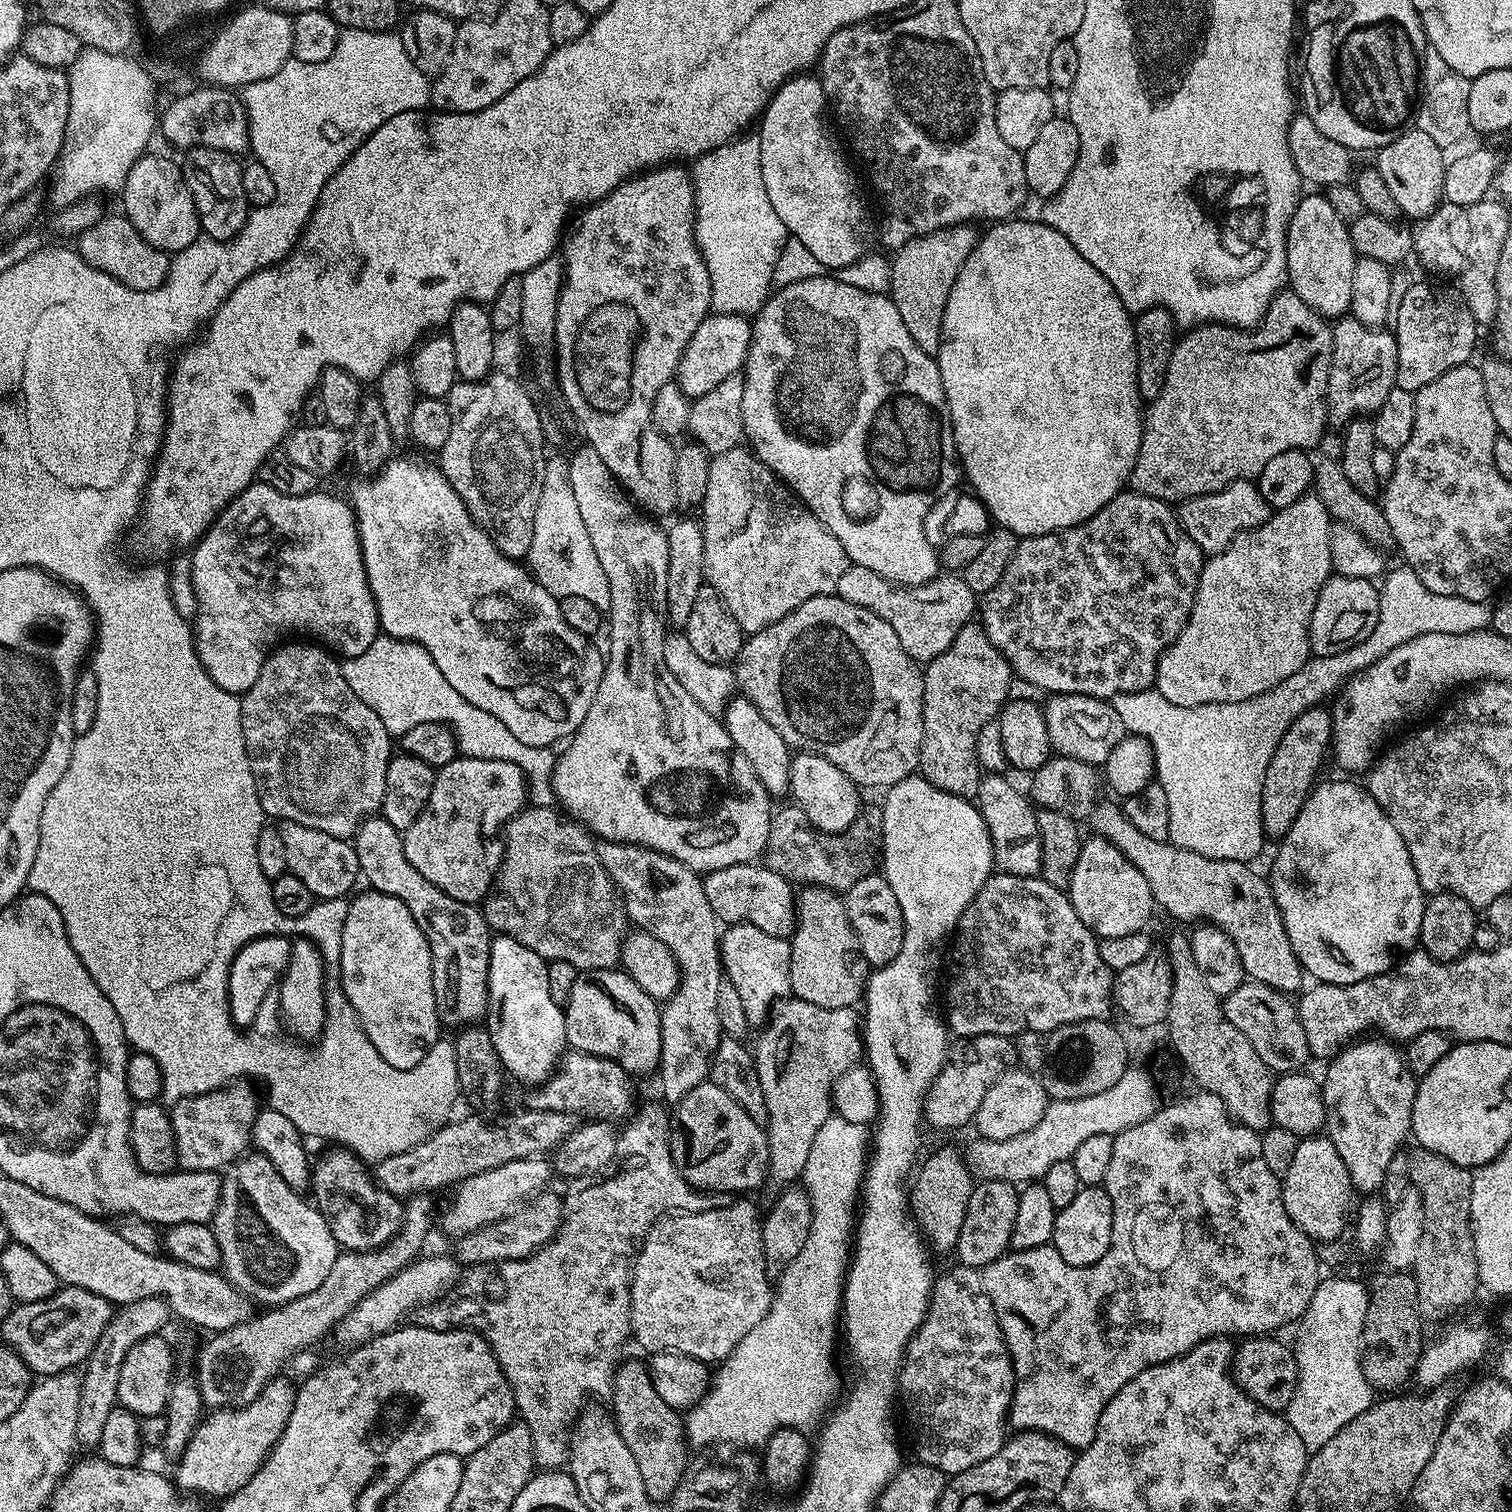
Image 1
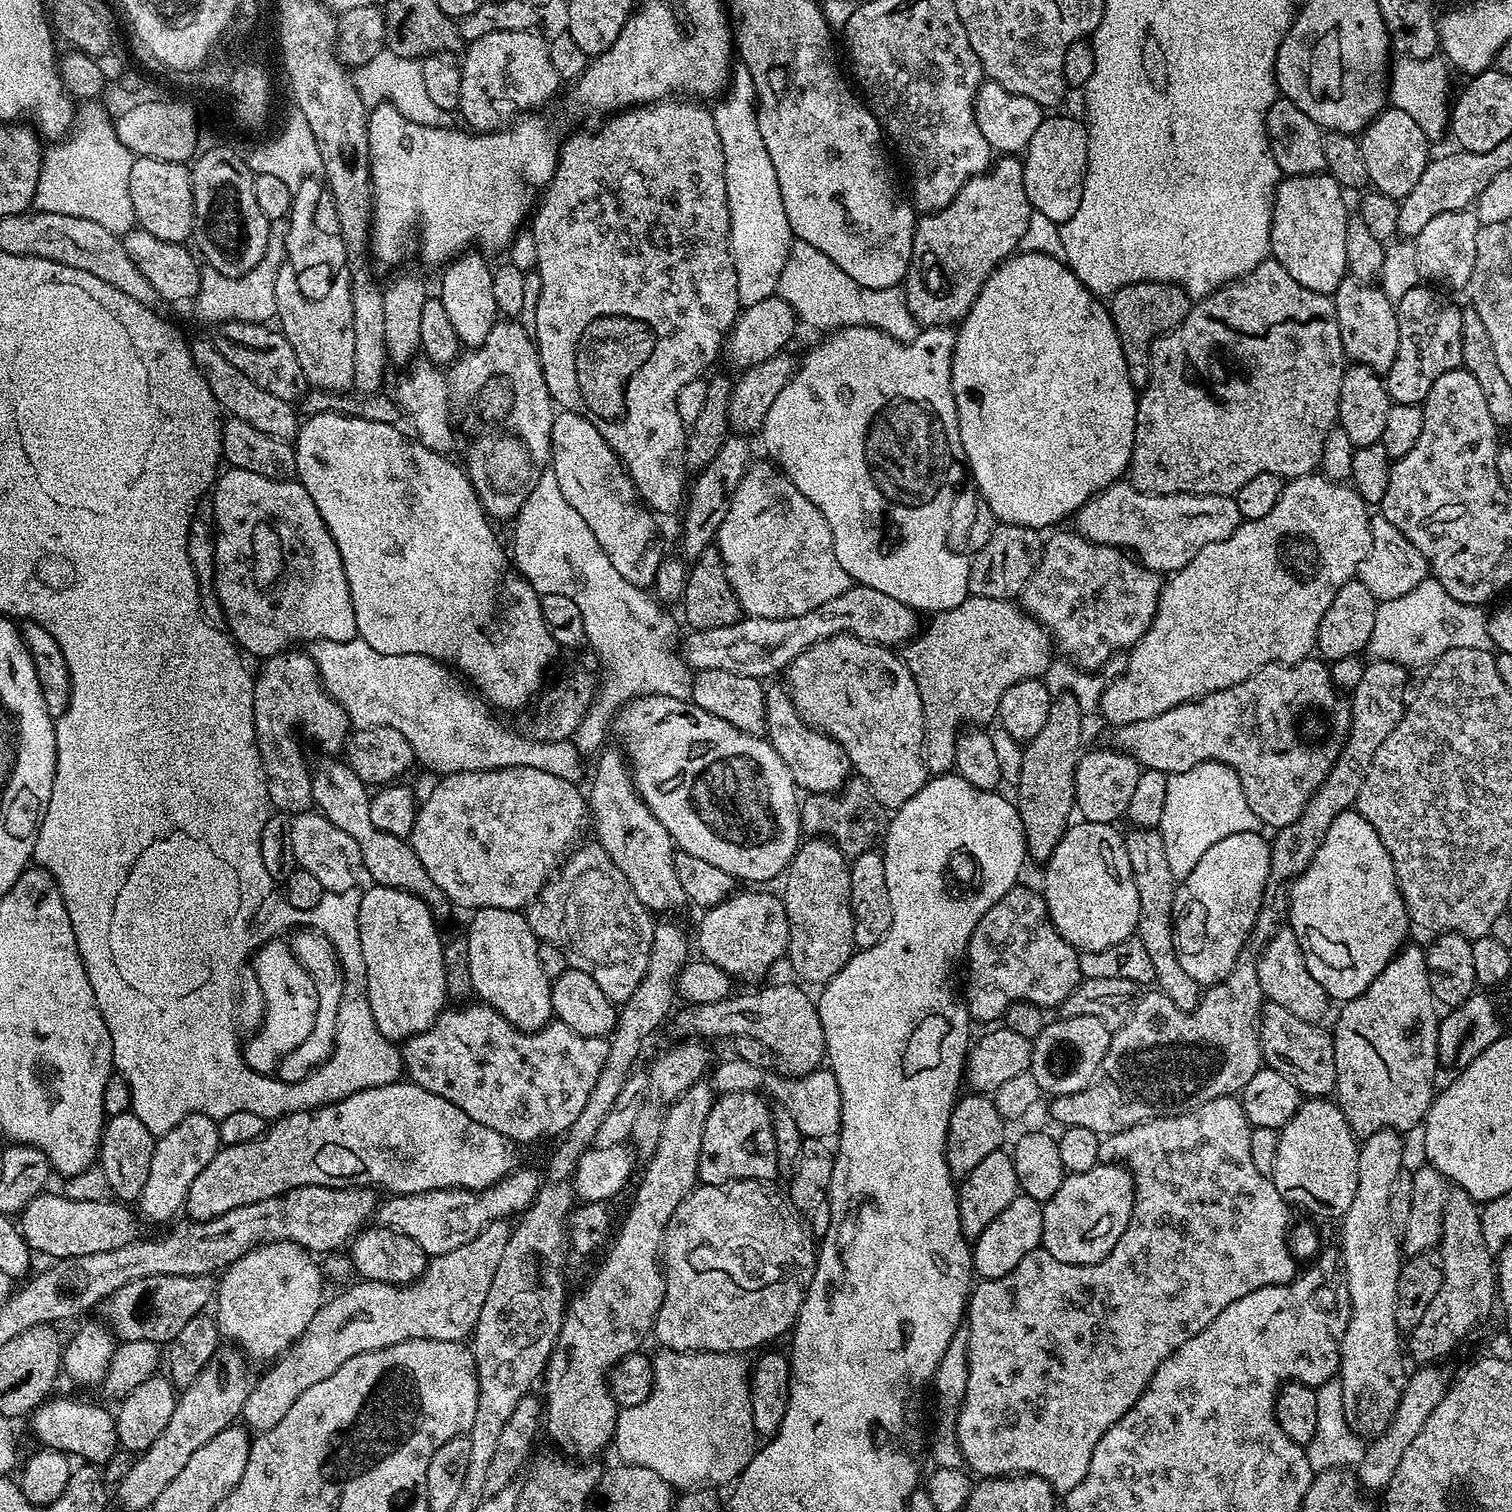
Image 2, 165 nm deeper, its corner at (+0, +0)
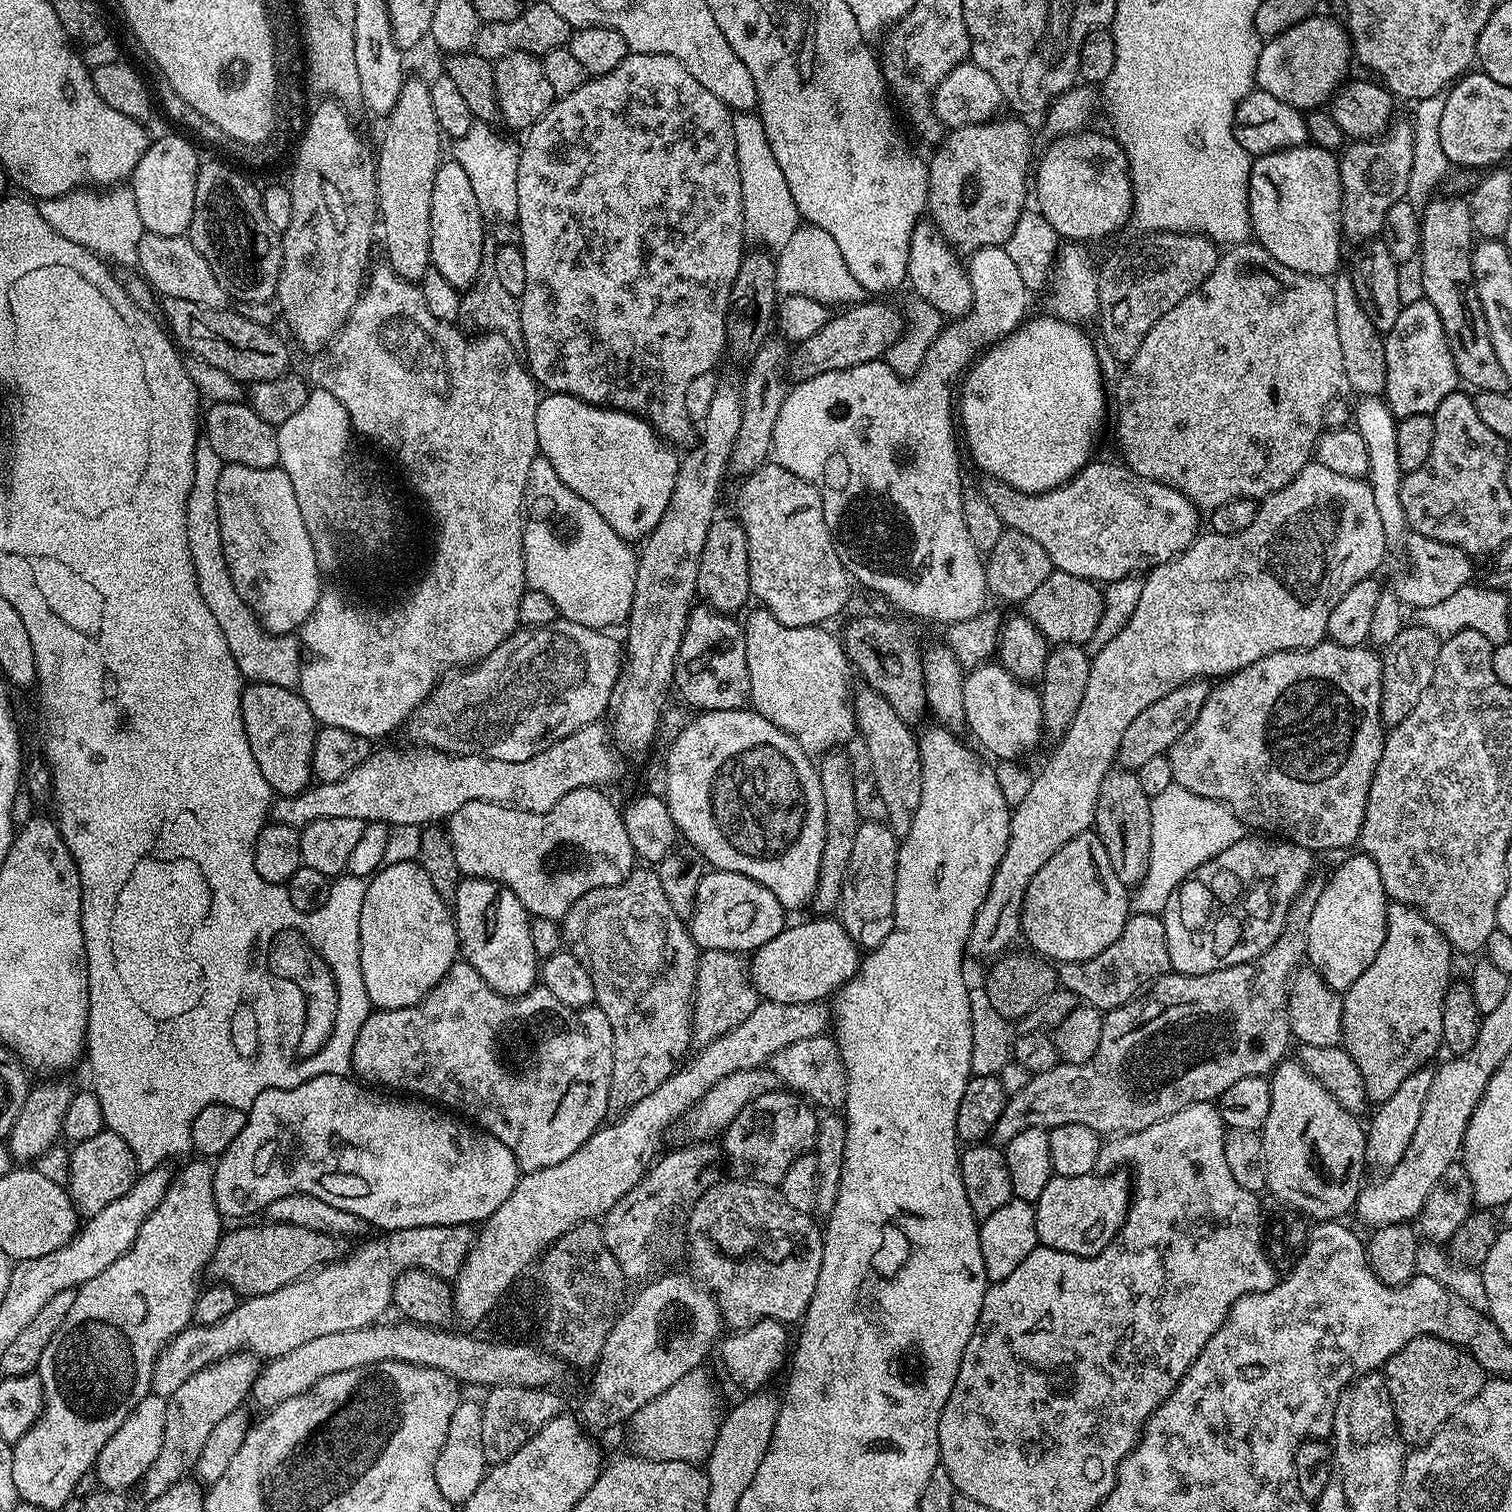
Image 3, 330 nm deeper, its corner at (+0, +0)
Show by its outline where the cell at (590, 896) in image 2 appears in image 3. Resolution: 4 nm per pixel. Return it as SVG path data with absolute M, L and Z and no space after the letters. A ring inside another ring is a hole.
M633 871L623 884L590 890L570 906L562 921L567 951L573 952L578 962L586 966L594 982L595 1007L610 1018L610 1030L614 1034L614 1066L610 1074L608 1116L612 1118L624 1116L638 1106L646 1094L654 1094L654 1090L676 1071L678 1061L685 1055L683 1052L693 1043L692 997L696 995L701 949L692 941L692 933L685 921L674 914L655 871L640 871Z

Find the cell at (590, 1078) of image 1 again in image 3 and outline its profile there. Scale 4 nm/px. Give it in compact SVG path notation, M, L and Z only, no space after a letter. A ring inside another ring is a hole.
M463 962L452 964L447 974L432 987L430 994L414 1006L406 1006L402 1010L373 1010L366 1018L362 1030L359 1031L358 1042L354 1044L352 1055L352 1072L361 1081L384 1090L395 1090L400 1094L415 1094L425 1101L435 1102L448 1110L455 1110L469 1121L477 1120L472 1122L479 1125L488 1135L498 1138L498 1142L502 1142L502 1146L506 1146L510 1154L514 1154L521 1173L546 1170L546 1166L558 1166L558 1162L566 1162L570 1154L577 1152L602 1127L608 1116L610 1074L613 1066L614 1034L610 1030L610 1018L606 1018L606 1014L602 1014L600 1008L562 1006L562 1002L558 1002L558 998L554 998L554 994L550 994L550 990L542 986L534 987L521 996L503 996L489 986L486 978L482 978L482 974L474 970L474 966Z

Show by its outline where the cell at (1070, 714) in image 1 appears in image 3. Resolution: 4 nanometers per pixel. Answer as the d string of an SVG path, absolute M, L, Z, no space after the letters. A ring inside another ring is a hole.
M1321 642L1315 644L1313 648L1295 648L1293 652L1275 652L1274 654L1266 654L1266 658L1258 658L1258 662L1250 662L1250 666L1239 668L1237 672L1233 672L1231 676L1221 679L1220 684L1211 689L1206 698L1206 702L1202 706L1202 710L1198 714L1198 718L1194 718L1194 722L1187 728L1178 738L1178 742L1174 742L1174 746L1168 749L1166 755L1170 762L1170 770L1172 771L1172 779L1178 785L1186 790L1190 790L1194 794L1202 794L1202 798L1210 798L1211 800L1220 800L1223 804L1228 805L1228 809L1234 813L1238 819L1249 829L1259 830L1264 834L1275 834L1277 837L1283 838L1291 843L1308 849L1313 854L1324 852L1327 848L1348 848L1351 844L1355 845L1360 838L1362 830L1362 822L1366 814L1366 798L1370 794L1370 782L1376 773L1376 764L1380 760L1380 755L1384 749L1384 738L1386 735L1385 725L1380 719L1380 703L1382 702L1382 660L1379 655L1371 647L1368 646L1338 646L1331 642Z

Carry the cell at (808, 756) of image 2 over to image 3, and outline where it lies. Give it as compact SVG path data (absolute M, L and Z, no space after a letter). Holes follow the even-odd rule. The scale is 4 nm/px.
M760 606L757 609L742 624L746 638L746 666L750 670L751 707L762 714L762 718L774 722L774 726L790 734L790 738L794 738L794 742L798 742L798 746L802 746L802 750L813 758L847 745L857 735L858 729L850 692L848 696L850 665L841 637L831 636L824 626L786 626L778 622L778 618L774 618L774 614L770 614L767 608Z

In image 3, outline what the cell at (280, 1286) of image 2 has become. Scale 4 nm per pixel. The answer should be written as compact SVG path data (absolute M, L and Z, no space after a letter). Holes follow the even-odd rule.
M233 1352L232 1355L216 1361L209 1368L194 1373L174 1394L167 1397L166 1406L166 1438L162 1438L162 1450L158 1458L154 1458L154 1466L144 1476L142 1489L148 1498L166 1494L170 1486L185 1479L195 1469L198 1458L202 1454L202 1446L206 1446L206 1438L226 1414L237 1411L243 1400L249 1399L256 1377L260 1375L262 1364L251 1352Z

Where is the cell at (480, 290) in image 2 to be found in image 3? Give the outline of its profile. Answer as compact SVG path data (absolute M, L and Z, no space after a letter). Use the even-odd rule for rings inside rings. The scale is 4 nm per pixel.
M445 159L438 174L434 174L434 195L430 202L430 254L431 267L442 274L450 286L467 290L476 281L478 270L486 258L484 223L486 217L480 211L478 198L474 198L466 170L462 170L456 160Z

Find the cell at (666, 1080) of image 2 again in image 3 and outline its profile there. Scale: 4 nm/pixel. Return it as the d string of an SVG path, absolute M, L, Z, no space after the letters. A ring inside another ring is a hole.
M704 950L700 953L696 975L696 995L692 997L692 1039L703 1046L725 1036L734 1026L742 1026L762 997L756 993L748 974L748 964L737 953Z

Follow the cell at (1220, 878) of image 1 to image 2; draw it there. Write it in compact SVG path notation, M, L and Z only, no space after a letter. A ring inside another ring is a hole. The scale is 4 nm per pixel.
M1282 926L1272 935L1268 947L1260 954L1258 966L1258 982L1262 982L1265 997L1271 1003L1282 1006L1282 1010L1290 1010L1294 1018L1302 1018L1306 1022L1316 1024L1328 1012L1330 997L1314 977L1306 970L1306 958L1302 958L1302 946L1298 946L1298 938L1291 926Z

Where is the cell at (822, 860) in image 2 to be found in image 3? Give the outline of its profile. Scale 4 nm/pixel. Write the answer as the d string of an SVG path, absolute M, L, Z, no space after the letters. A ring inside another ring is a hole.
M833 750L821 755L818 760L818 771L822 782L822 798L826 802L826 818L828 819L828 840L824 844L824 860L820 863L820 877L816 883L816 892L812 895L811 907L816 907L820 914L837 907L842 894L842 886L846 878L846 870L850 862L850 850L854 850L854 834L858 834L858 826L862 823L858 814L858 802L854 798L856 779L852 773L852 764L848 753L844 750Z

